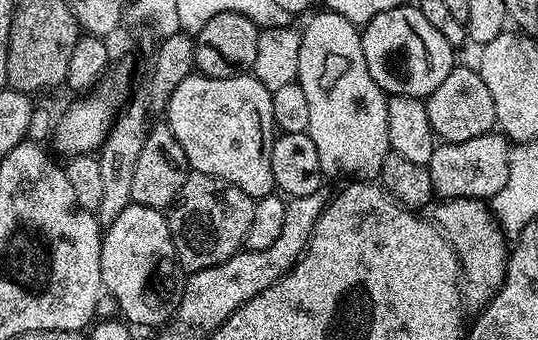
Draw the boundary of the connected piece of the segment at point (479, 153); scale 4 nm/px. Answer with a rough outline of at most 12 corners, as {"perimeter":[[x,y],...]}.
{"perimeter":[[441,142],[426,164],[440,199],[490,201],[510,177],[510,143]]}

